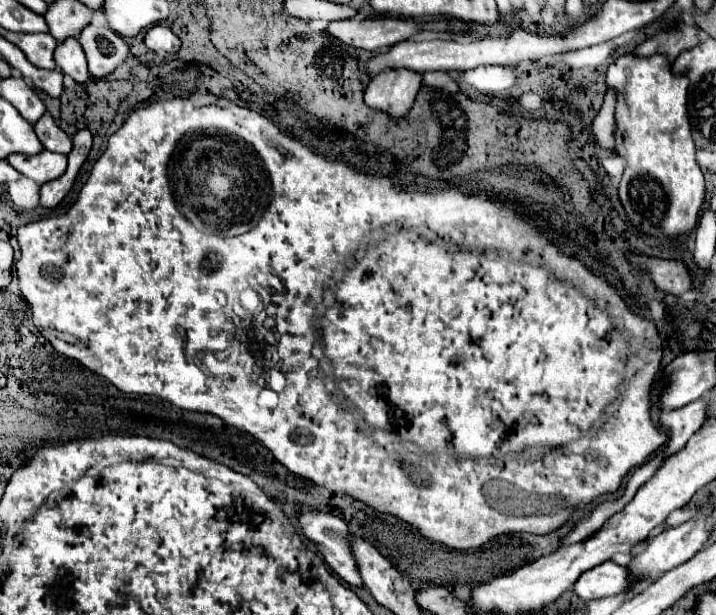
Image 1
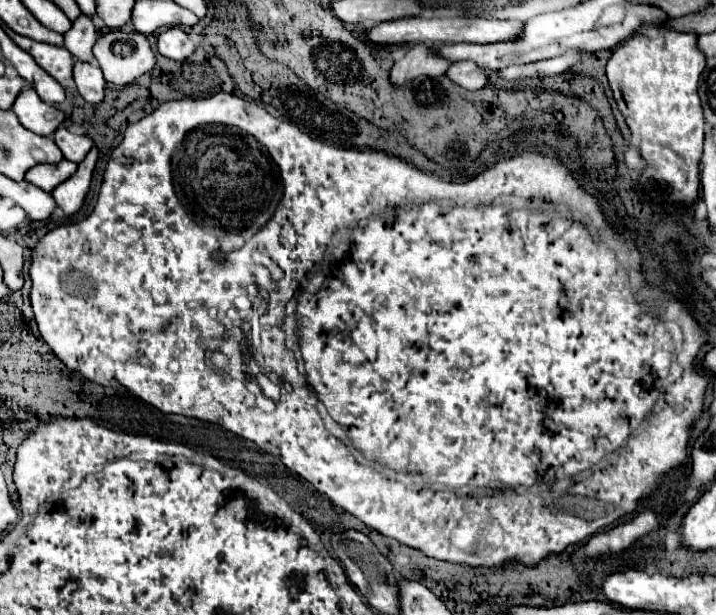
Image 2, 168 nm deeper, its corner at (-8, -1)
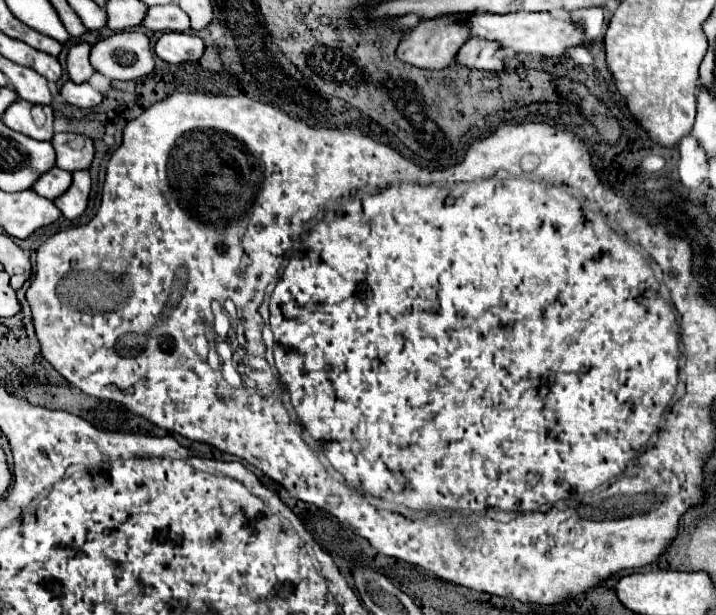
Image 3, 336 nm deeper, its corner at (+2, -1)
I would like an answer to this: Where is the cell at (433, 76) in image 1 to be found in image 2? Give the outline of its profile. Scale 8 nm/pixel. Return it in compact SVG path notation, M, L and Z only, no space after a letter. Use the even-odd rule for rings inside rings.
M458 61L458 63L452 63L448 73L446 73L454 83L458 83L460 87L464 89L482 89L486 87L488 83L488 73L482 71L476 63L470 63L470 61Z

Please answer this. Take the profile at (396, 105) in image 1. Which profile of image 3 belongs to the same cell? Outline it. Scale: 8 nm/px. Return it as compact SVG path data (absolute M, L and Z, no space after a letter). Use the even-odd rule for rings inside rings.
M468 13L464 15L450 15L450 17L440 17L440 19L428 19L428 21L420 21L406 39L400 41L398 49L396 49L396 57L402 63L420 67L420 69L430 69L430 71L440 71L446 69L454 57L456 51L464 45L464 41L468 39L468 29L462 25L462 21L468 17Z

